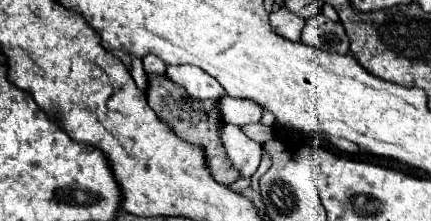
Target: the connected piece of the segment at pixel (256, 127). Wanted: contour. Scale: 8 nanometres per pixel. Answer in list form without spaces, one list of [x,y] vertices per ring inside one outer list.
[[[261,123],[247,124],[242,127],[242,130],[249,138],[260,144],[264,144],[266,141],[273,138],[272,127],[267,127]]]

